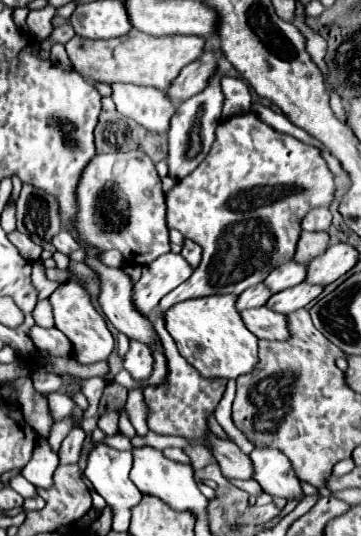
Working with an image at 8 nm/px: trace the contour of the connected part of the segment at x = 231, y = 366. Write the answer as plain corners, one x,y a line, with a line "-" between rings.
222,294
184,300
164,312
166,330
174,338
178,352
204,378
238,378
258,362
258,338
244,326
234,304
236,296

